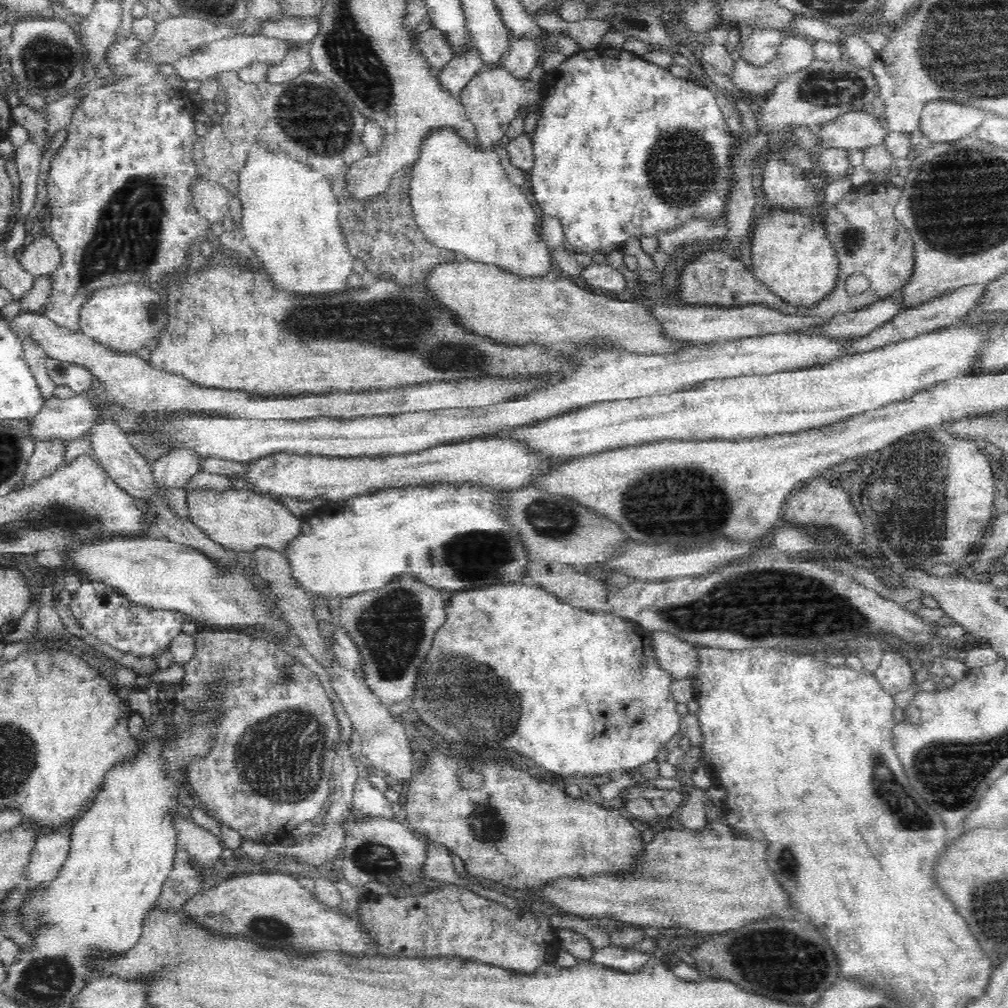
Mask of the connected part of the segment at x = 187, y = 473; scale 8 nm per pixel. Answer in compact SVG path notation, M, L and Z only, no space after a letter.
M174 450L154 462L153 476L157 488L180 488L202 472L202 462L206 459L195 450Z

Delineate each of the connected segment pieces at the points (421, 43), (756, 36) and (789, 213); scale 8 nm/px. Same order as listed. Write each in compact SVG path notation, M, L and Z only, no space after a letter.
M431 26L419 34L418 47L428 59L430 67L442 70L443 66L455 55L454 47L448 41L448 35L442 29Z
M758 27L742 39L738 49L746 61L763 65L776 54L778 45L786 35L784 31L772 27Z
M784 207L769 208L750 232L750 250L756 280L792 305L809 307L825 297L835 284L837 258L815 215Z

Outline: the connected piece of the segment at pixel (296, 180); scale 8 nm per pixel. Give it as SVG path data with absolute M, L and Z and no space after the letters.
M262 152L262 156L250 156L248 162L240 172L239 176L239 199L242 201L242 229L244 236L247 238L247 242L250 243L250 248L256 260L259 268L267 271L267 274L271 276L271 286L274 290L280 292L290 292L300 296L300 298L326 298L326 296L336 296L336 294L342 294L348 290L348 278L352 274L352 268L354 268L354 259L348 254L347 248L345 248L345 242L343 242L342 233L340 227L338 227L337 218L337 202L335 202L334 193L331 191L330 185L326 184L323 176L318 176L318 172L312 172L310 168L306 168L306 164L298 164L296 160L290 160L288 156L270 156L268 152Z

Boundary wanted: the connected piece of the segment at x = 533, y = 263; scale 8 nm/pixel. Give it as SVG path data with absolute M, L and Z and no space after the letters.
M438 128L438 130L434 130L434 132L422 142L420 158L413 164L412 170L409 195L411 198L413 217L418 229L420 229L428 242L437 248L442 248L444 251L455 252L459 260L492 264L501 268L501 270L507 272L507 274L513 274L513 276L519 276L519 278L542 278L542 276L555 273L556 267L551 257L550 248L548 248L548 244L542 242L540 238L541 234L536 230L536 228L538 228L538 220L536 215L534 215L532 204L530 204L528 198L524 195L522 189L520 189L520 186L514 185L508 179L508 175L506 175L504 167L502 167L502 163L500 163L500 157L498 157L494 150L478 149L465 142L461 136L457 135L455 130L451 130L451 128Z

